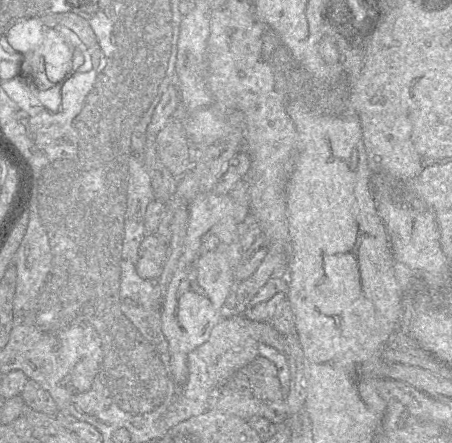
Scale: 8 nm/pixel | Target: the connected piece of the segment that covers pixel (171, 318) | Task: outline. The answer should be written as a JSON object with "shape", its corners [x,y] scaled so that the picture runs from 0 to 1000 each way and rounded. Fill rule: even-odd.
{"shape":[[[451,571],[436,580],[416,605],[387,619],[376,632],[356,677],[356,734],[378,797],[381,853],[392,871],[405,871],[414,862],[418,844],[416,799],[454,774],[471,740],[496,718],[489,700],[518,643],[518,605],[507,591],[507,580],[489,571]]]}

